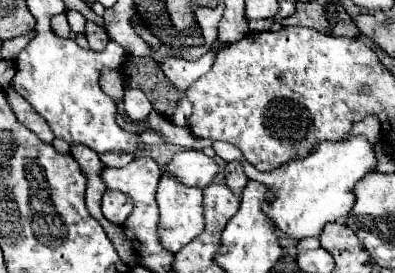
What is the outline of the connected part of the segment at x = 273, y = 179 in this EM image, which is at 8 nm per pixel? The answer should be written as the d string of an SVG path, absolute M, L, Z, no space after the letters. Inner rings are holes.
M346 136L336 142L320 142L308 156L292 160L272 172L258 172L242 158L242 152L232 144L214 142L212 148L226 162L240 158L246 176L270 188L270 198L268 202L264 202L264 212L276 224L276 228L280 228L286 236L296 240L320 236L324 224L346 218L356 200L354 196L356 182L370 174L378 164L374 146L368 142L366 136Z

